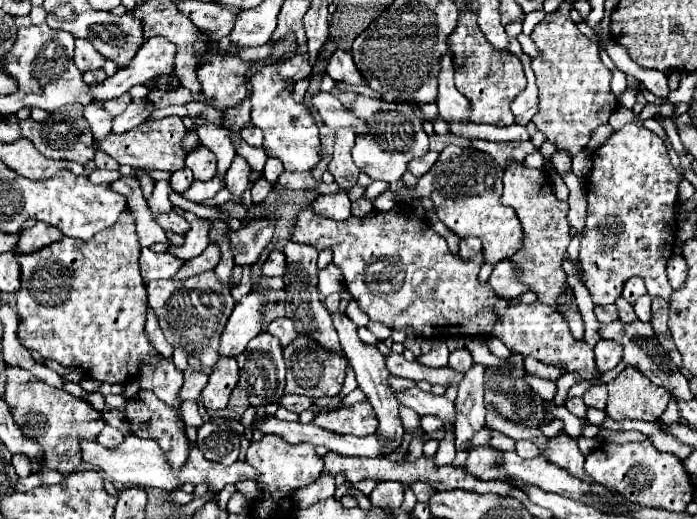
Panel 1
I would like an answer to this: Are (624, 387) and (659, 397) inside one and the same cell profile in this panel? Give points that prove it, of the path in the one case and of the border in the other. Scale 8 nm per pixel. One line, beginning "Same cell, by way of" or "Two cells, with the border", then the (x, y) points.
Same cell, by way of (640, 390)

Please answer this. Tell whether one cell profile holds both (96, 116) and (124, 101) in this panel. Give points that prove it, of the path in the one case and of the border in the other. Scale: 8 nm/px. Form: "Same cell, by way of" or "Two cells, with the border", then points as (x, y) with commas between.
Two cells, with the border (94, 103), (102, 107), (102, 109), (105, 109), (108, 113), (110, 113), (110, 115), (112, 115), (113, 118)

